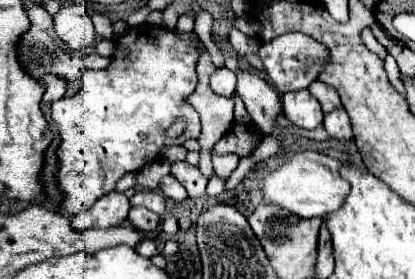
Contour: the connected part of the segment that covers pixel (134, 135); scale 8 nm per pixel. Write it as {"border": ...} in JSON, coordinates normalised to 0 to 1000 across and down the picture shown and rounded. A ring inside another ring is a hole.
{"border":[[[361,90],[323,97],[280,147],[280,190],[255,247],[246,254],[207,247],[198,276],[198,319],[178,348],[154,348],[125,369],[125,434],[135,441],[135,462],[145,477],[145,520],[135,534],[135,563],[140,563],[135,649],[154,692],[145,749],[159,771],[183,771],[212,749],[217,735],[231,728],[236,706],[270,692],[294,627],[313,613],[337,613],[347,584],[376,577],[386,563],[390,520],[434,520],[448,498],[458,491],[472,498],[482,484],[477,405],[453,369],[453,348],[467,333],[477,305],[477,276],[472,276],[477,183],[458,133],[463,133],[458,118],[429,125],[395,97],[361,97]],[[429,419],[443,419],[453,455],[439,491],[410,498],[400,484],[400,462]]]}

